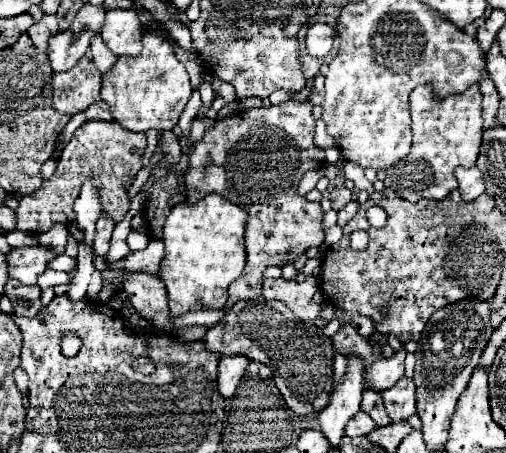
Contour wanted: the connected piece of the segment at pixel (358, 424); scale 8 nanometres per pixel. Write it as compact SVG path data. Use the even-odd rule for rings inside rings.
M357 412L345 426L345 434L347 436L363 436L369 434L375 428L375 422L371 420L371 416L367 416L365 412Z

